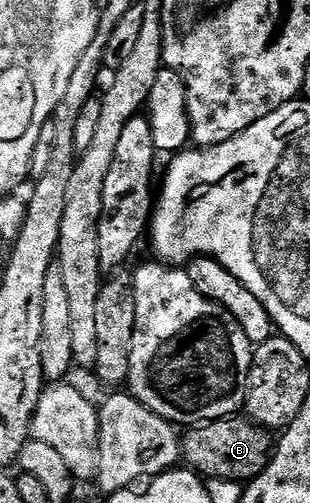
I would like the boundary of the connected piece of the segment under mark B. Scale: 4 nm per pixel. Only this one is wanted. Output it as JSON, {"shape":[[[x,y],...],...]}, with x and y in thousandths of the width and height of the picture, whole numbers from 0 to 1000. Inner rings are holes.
{"shape":[[[781,825],[752,829],[713,829],[703,837],[671,837],[645,845],[603,851],[584,871],[587,905],[584,915],[603,917],[610,930],[623,938],[665,952],[735,952],[739,956],[774,956],[803,960],[819,950],[858,934],[858,922],[871,918],[877,907],[877,869],[842,845],[819,843],[816,837]]]}

